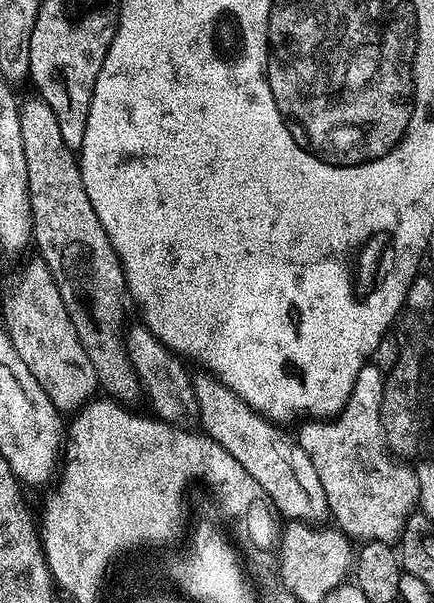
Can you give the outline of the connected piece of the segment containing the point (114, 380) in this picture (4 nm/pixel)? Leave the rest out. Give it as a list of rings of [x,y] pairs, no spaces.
[[[40,96],[32,97],[22,97],[18,105],[23,156],[27,160],[27,192],[33,221],[32,245],[37,246],[36,253],[47,264],[47,268],[51,268],[51,276],[59,288],[59,296],[63,296],[63,304],[67,307],[67,316],[71,316],[71,324],[75,324],[75,332],[79,332],[79,340],[87,356],[91,356],[91,364],[95,364],[100,389],[110,399],[122,404],[133,404],[136,398],[142,397],[142,393],[137,384],[137,377],[133,375],[133,366],[125,354],[123,326],[121,330],[121,321],[125,318],[125,298],[127,302],[121,257],[115,252],[103,224],[99,224],[95,208],[91,208],[87,188],[83,188],[78,155],[71,148],[67,148],[59,124],[55,120],[55,112],[51,112],[51,107]]]

